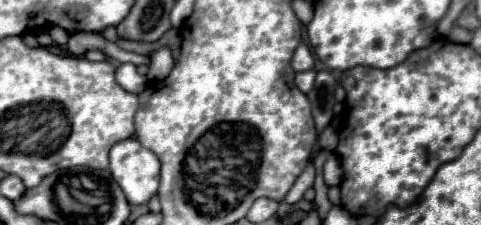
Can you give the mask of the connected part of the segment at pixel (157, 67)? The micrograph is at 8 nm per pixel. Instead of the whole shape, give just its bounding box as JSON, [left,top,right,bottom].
[147,48,173,80]

